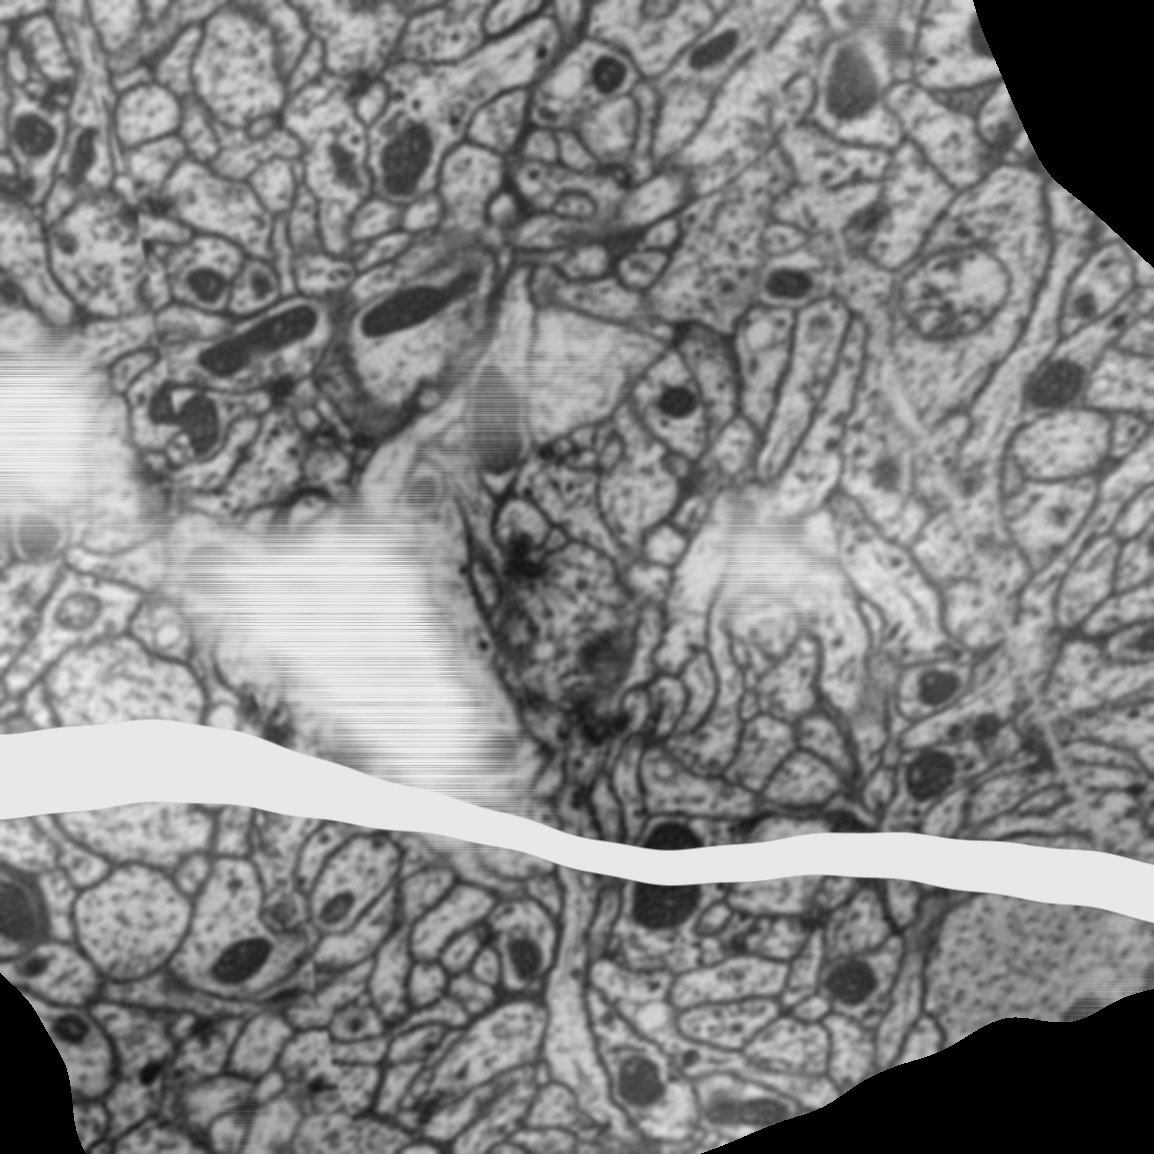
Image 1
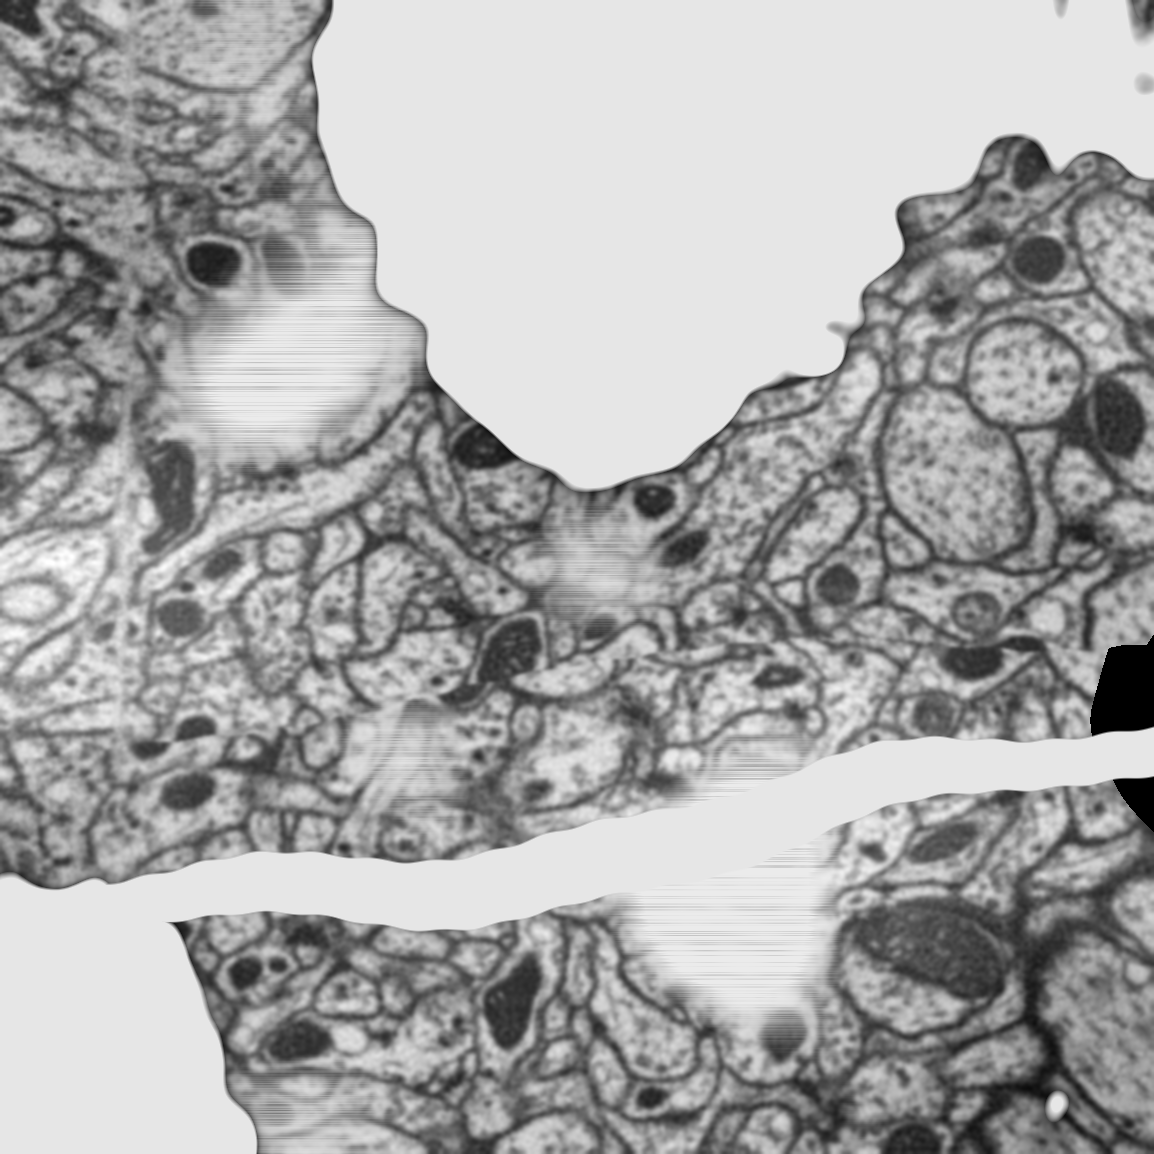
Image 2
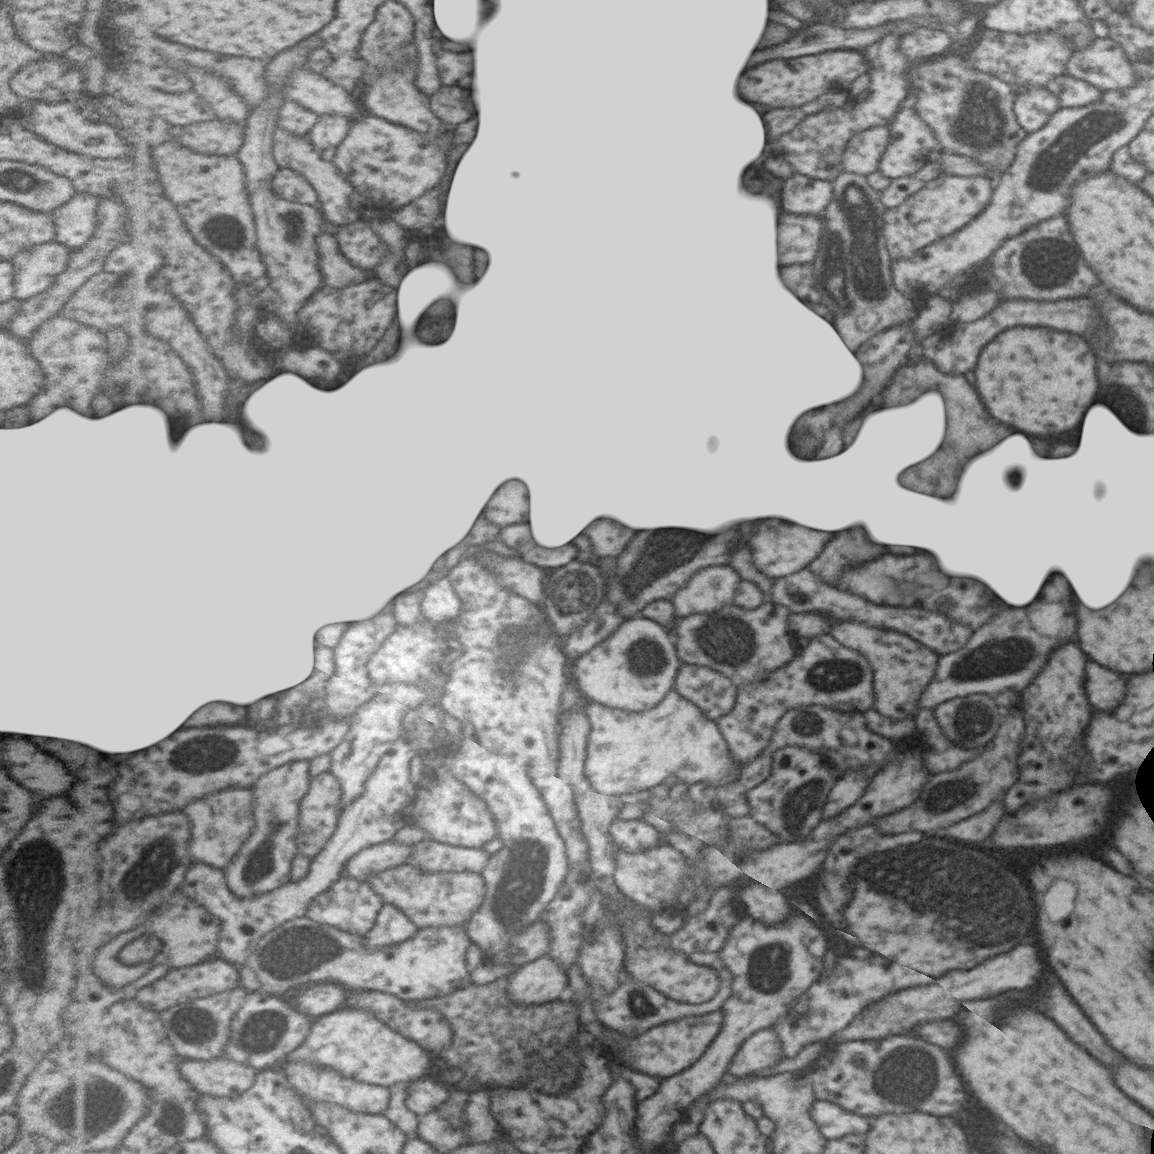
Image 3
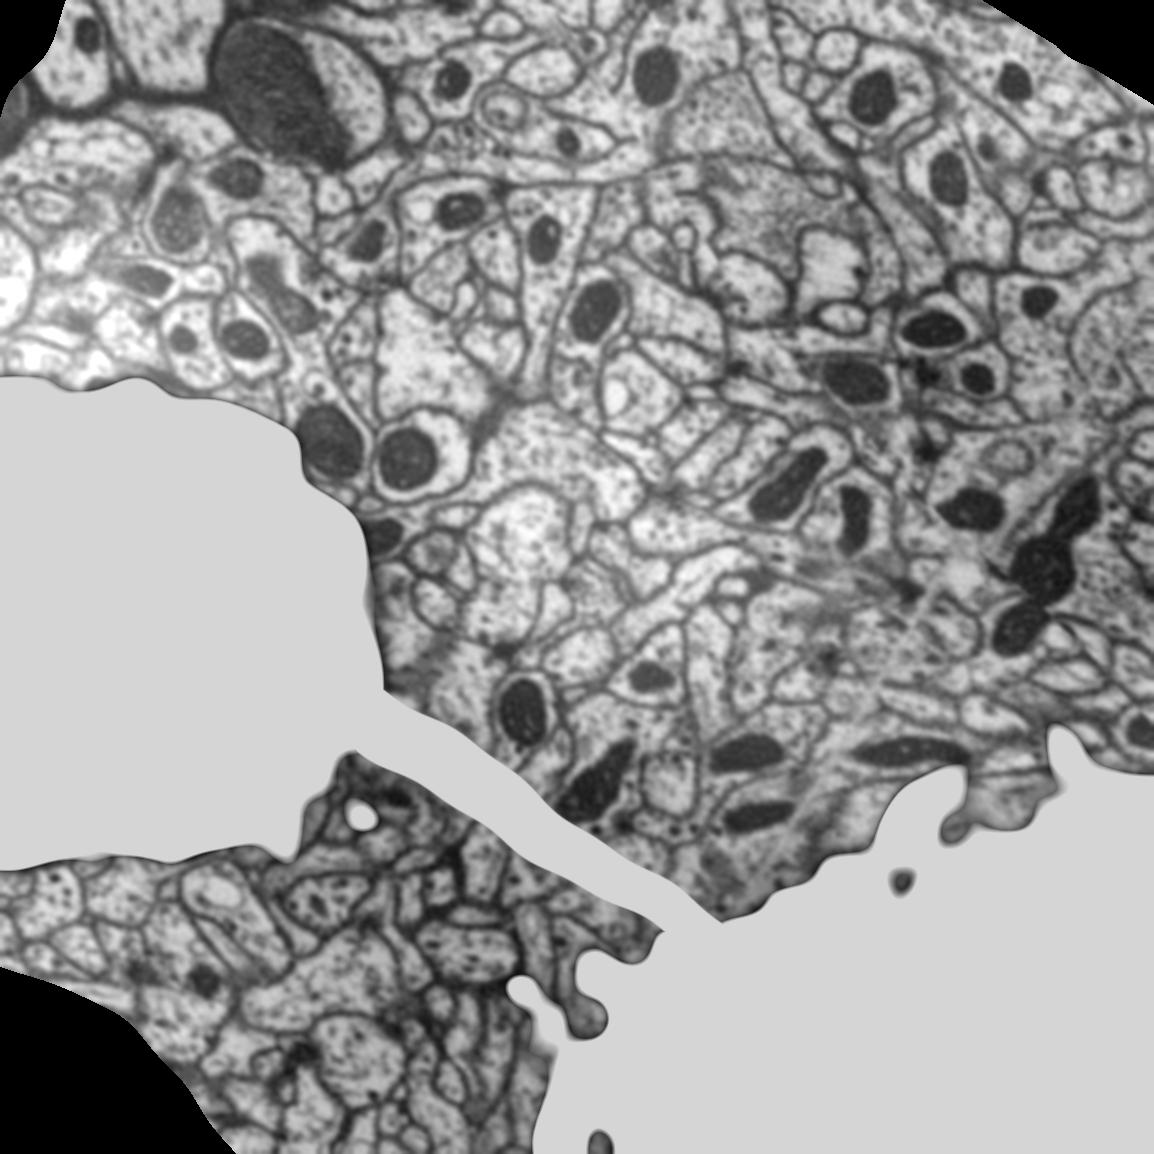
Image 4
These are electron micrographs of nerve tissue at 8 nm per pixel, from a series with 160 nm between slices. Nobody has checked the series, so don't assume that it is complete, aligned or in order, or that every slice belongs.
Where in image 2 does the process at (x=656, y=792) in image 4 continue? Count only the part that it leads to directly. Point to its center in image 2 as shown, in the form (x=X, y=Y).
(x=285, y=551)

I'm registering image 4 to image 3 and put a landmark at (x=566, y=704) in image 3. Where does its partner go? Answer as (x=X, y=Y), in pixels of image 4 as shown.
(x=494, y=463)

